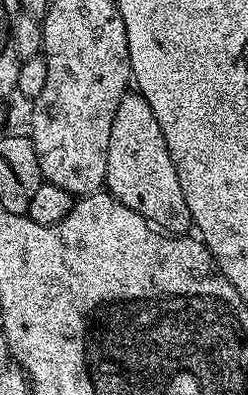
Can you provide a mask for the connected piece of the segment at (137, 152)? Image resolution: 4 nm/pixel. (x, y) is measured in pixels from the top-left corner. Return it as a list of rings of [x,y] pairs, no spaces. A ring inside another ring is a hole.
[[[136,91],[125,92],[112,115],[106,189],[165,233],[184,235],[193,228],[190,207],[186,207],[182,183],[178,183],[178,171],[166,147],[162,127],[158,127],[150,103]]]

